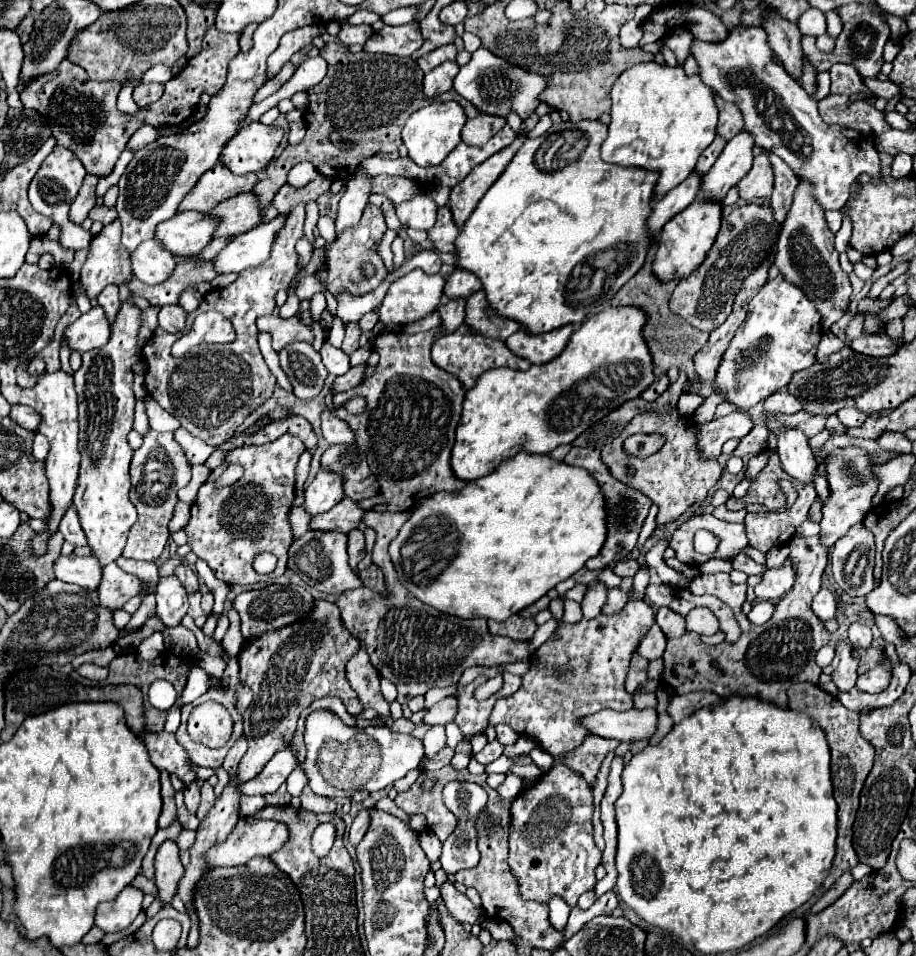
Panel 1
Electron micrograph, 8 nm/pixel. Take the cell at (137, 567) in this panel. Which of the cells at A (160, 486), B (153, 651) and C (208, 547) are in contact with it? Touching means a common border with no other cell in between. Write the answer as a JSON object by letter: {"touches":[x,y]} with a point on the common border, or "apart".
{"A":{"touches":[138,559]},"B":"apart","C":"apart"}

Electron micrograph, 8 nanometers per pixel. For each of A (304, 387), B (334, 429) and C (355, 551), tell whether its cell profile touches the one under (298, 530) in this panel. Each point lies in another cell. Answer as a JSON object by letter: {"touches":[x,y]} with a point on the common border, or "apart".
{"A":"apart","B":"apart","C":"apart"}

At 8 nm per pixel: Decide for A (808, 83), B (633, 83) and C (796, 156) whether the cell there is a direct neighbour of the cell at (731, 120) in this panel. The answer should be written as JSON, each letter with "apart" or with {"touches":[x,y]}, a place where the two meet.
{"A":"apart","B":{"touches":[718,113]},"C":{"touches":[733,104]}}

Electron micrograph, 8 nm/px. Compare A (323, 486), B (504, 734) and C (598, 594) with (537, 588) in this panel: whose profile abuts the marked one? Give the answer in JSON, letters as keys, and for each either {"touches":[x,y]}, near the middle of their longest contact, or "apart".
{"A":"apart","B":"apart","C":"apart"}

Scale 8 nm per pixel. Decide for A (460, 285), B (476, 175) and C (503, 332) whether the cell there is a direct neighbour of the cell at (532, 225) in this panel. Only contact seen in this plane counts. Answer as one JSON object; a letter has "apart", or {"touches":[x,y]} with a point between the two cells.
{"A":{"touches":[473,274]},"B":{"touches":[493,183]},"C":{"touches":[497,313]}}

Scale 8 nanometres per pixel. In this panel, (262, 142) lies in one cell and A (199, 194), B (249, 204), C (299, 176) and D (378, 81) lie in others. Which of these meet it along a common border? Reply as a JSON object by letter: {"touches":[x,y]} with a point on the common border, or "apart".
{"A":{"touches":[232,172]},"B":"apart","C":"apart","D":{"touches":[272,158]}}

